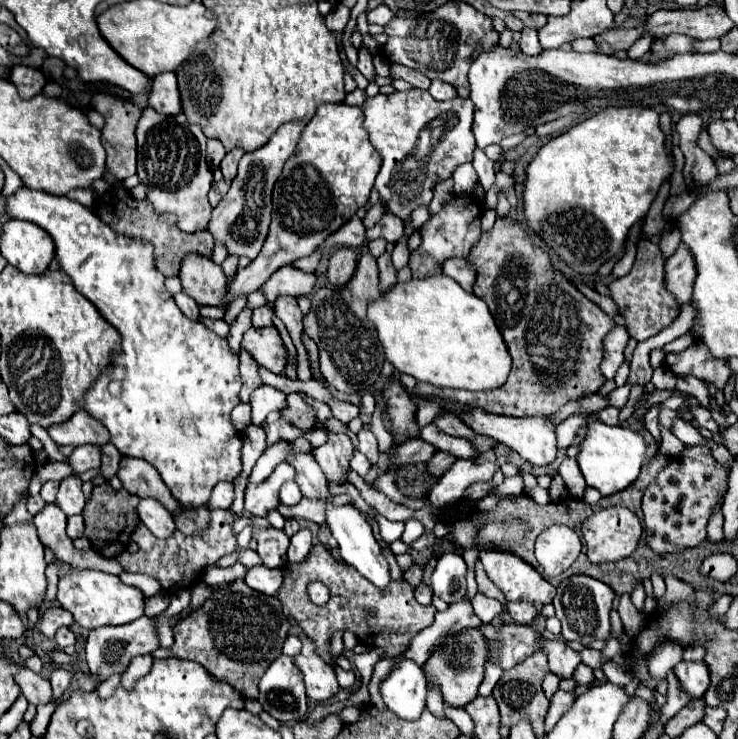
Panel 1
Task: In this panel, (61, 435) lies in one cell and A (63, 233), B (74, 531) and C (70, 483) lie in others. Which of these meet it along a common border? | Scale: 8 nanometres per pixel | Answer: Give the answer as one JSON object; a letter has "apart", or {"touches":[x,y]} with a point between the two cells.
{"A":{"touches":[99,421]},"B":"apart","C":"apart"}

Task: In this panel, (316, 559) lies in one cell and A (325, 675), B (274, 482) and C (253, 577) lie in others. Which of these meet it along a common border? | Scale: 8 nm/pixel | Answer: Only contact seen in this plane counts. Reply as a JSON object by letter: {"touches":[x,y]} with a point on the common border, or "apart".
{"A":{"touches":[314,650]},"B":"apart","C":{"touches":[282,581]}}

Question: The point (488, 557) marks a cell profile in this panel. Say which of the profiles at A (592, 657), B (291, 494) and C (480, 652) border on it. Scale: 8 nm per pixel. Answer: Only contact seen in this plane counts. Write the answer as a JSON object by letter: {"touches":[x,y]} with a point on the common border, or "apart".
{"A":"apart","B":"apart","C":"apart"}

